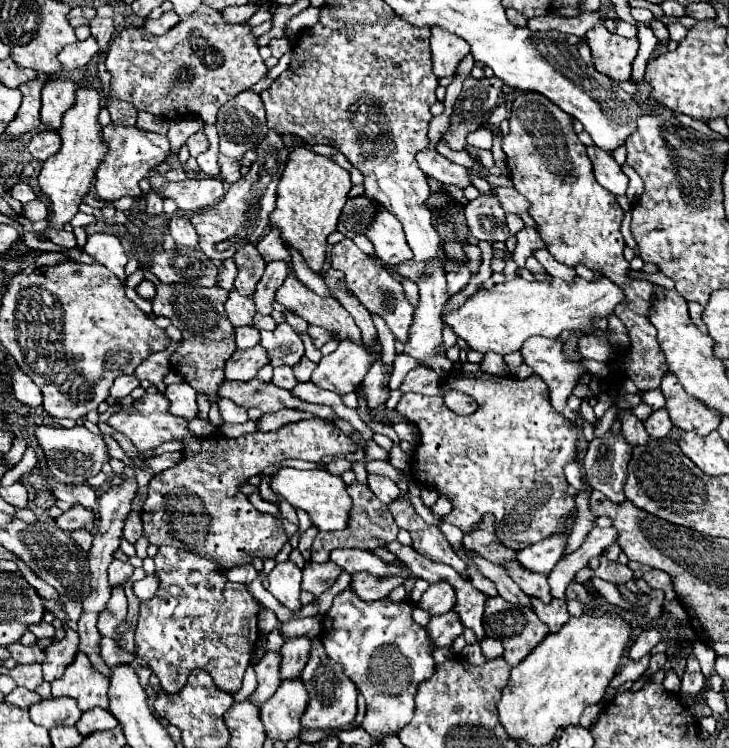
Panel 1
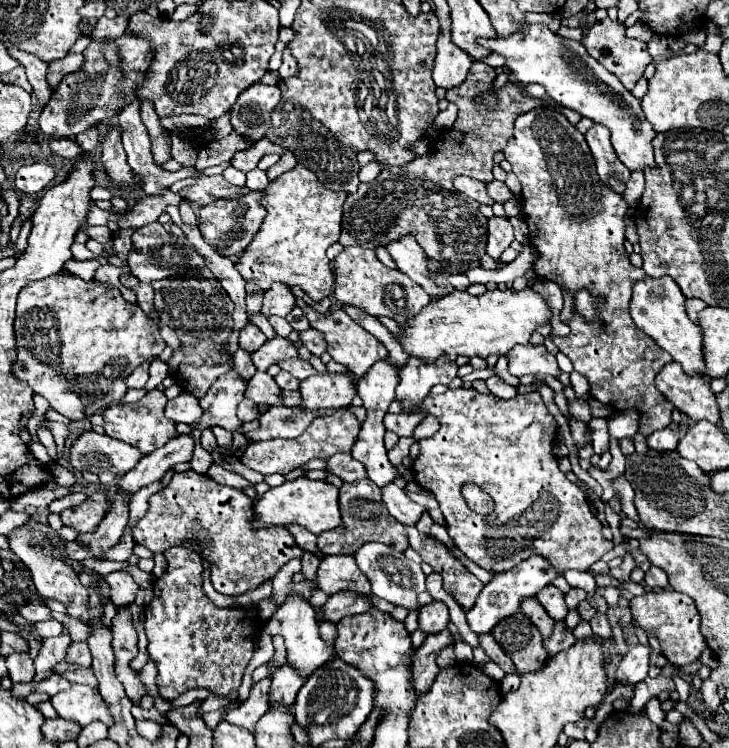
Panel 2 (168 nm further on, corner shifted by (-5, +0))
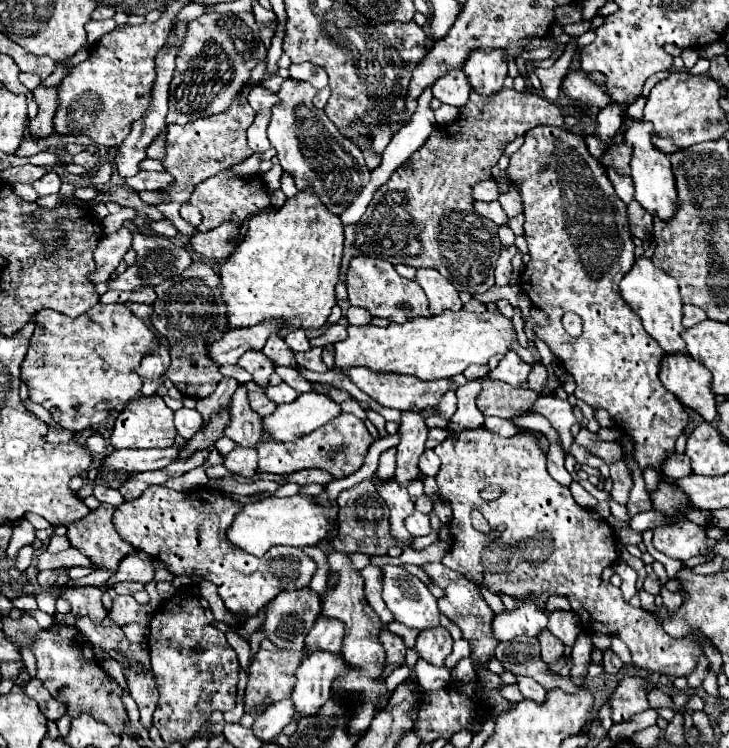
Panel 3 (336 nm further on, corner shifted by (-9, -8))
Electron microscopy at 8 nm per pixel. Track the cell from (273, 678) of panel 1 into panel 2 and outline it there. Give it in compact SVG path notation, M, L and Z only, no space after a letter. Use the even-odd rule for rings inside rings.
M264 678L264 680L256 682L250 690L248 700L244 700L236 710L230 710L224 720L234 722L236 726L242 726L242 728L254 732L256 722L270 708L270 684L272 684L270 678Z

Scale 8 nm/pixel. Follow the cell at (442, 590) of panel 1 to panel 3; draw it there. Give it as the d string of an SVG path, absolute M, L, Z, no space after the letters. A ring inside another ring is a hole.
M438 626L434 630L424 630L424 632L420 632L414 650L428 664L444 666L444 660L452 650L452 638L450 638L448 630L442 626Z

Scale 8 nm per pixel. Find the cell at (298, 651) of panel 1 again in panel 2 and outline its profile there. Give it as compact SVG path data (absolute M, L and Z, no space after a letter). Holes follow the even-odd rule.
M284 664L280 666L272 676L272 688L270 688L270 702L272 704L294 704L296 692L302 686L302 678L296 668Z

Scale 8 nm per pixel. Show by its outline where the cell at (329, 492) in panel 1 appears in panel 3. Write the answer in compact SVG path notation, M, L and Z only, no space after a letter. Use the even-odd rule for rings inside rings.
M290 496L290 498L264 498L258 502L244 504L234 516L226 530L228 540L254 556L264 556L272 546L316 546L332 530L330 520L336 520L338 506L322 506L312 496Z

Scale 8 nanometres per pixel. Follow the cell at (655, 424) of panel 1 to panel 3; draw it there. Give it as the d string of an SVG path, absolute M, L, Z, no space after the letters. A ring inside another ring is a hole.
M672 454L670 460L664 462L664 474L672 480L678 480L678 478L684 478L684 476L690 476L692 474L692 468L690 468L690 458L686 454Z

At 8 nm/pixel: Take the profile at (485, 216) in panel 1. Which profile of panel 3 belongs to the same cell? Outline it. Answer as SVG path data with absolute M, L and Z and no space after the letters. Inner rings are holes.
M512 246L510 250L502 250L498 264L496 264L496 286L506 286L510 282L512 276L512 256L516 254L516 246Z

